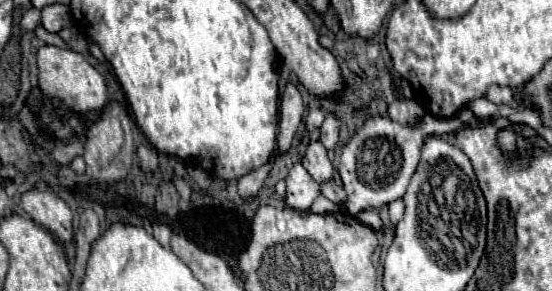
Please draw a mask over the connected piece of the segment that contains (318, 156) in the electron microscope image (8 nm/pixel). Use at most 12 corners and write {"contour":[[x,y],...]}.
{"contour":[[310,142],[302,166],[318,182],[330,182],[334,168],[322,142]]}

